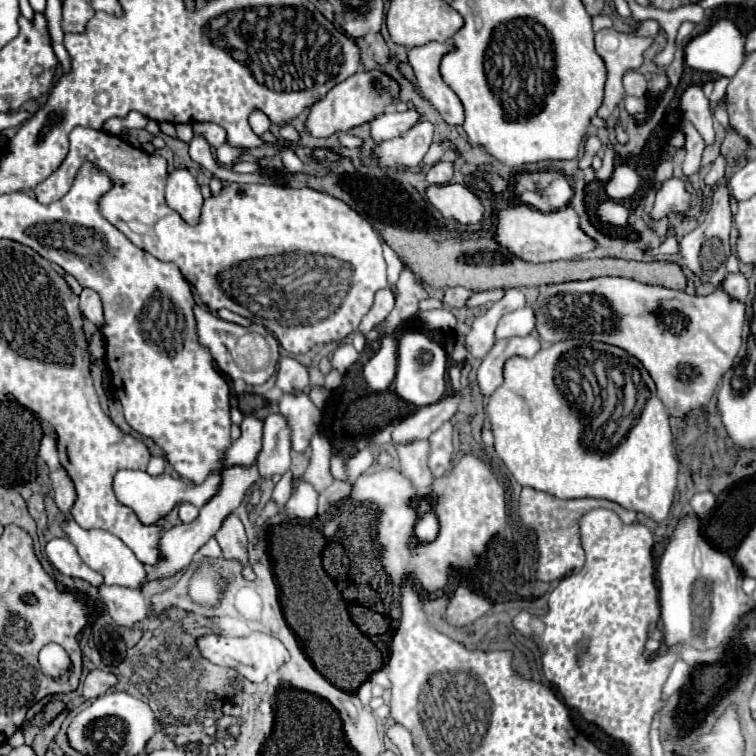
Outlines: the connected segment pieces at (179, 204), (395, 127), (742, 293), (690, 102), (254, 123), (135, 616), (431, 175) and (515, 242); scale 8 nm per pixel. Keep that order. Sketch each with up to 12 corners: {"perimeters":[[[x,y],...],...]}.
{"perimeters":[[[175,169],[167,179],[165,201],[197,225],[203,195],[187,169]],[[413,107],[385,111],[371,121],[375,141],[399,137],[419,121]],[[741,271],[727,273],[723,281],[731,297],[745,301],[749,289]],[[701,85],[681,95],[683,115],[713,143],[713,113]],[[261,111],[249,115],[249,125],[257,135],[271,127]],[[101,585],[99,603],[131,627],[155,617],[135,589]],[[435,163],[427,171],[431,185],[449,183],[453,177],[451,163]],[[527,205],[497,213],[495,239],[523,261],[575,259],[597,247],[577,211]]]}

